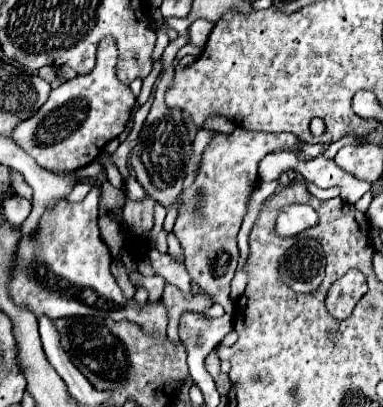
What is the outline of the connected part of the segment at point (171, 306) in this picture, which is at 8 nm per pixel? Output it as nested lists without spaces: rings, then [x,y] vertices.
[[[165,283],[165,291],[163,291],[163,303],[169,309],[169,327],[167,327],[167,335],[173,343],[179,343],[179,317],[183,311],[199,311],[199,309],[209,309],[213,303],[209,303],[209,299],[205,299],[205,295],[189,295],[185,297],[175,285]]]

